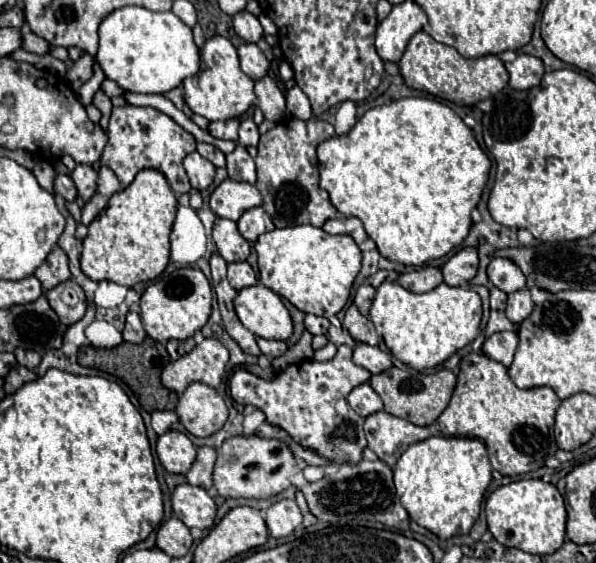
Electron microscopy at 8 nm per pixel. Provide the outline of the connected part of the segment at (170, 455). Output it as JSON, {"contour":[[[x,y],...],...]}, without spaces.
{"contour":[[[165,432],[157,440],[157,456],[165,470],[185,474],[195,460],[195,446],[183,432]]]}

